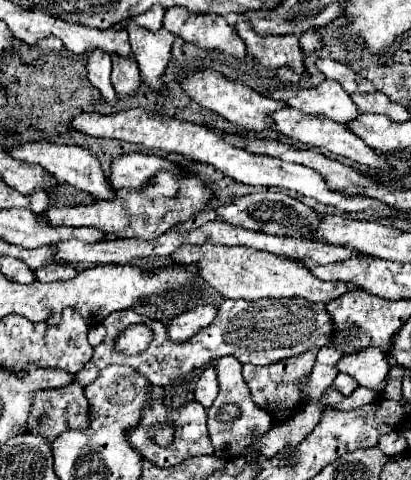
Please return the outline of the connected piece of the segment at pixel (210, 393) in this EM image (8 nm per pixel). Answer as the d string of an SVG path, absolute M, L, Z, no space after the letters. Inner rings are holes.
M204 367L198 381L196 381L196 391L194 391L194 399L204 405L206 409L212 405L212 401L218 395L218 379L216 379L216 367Z

